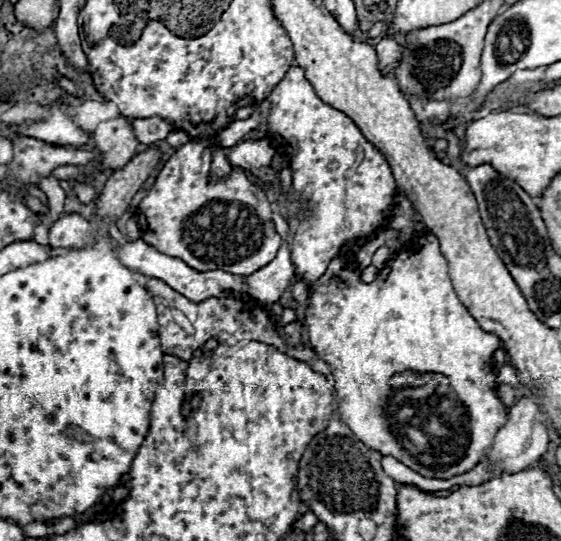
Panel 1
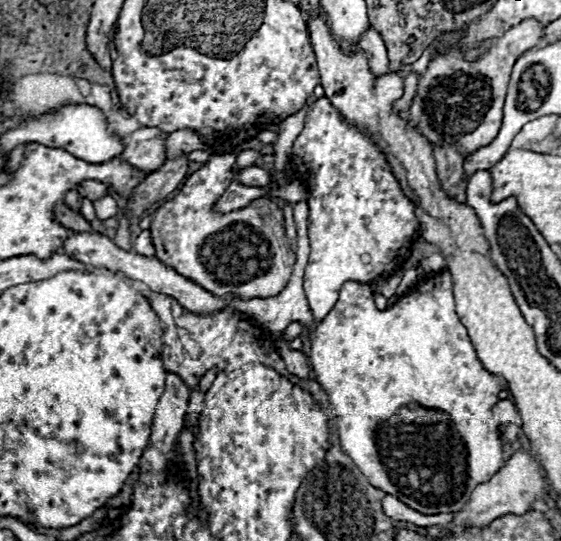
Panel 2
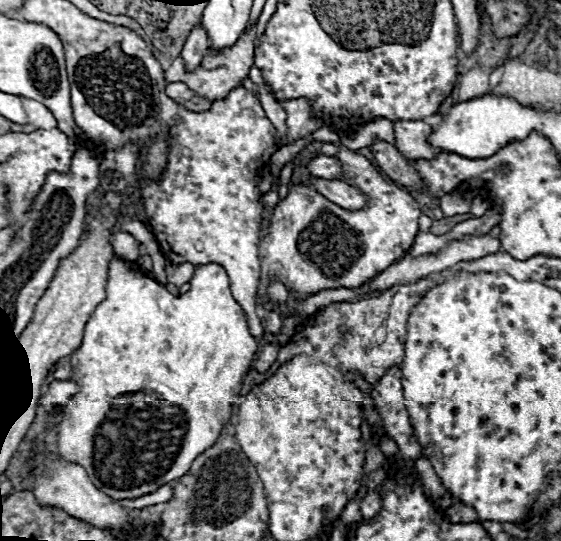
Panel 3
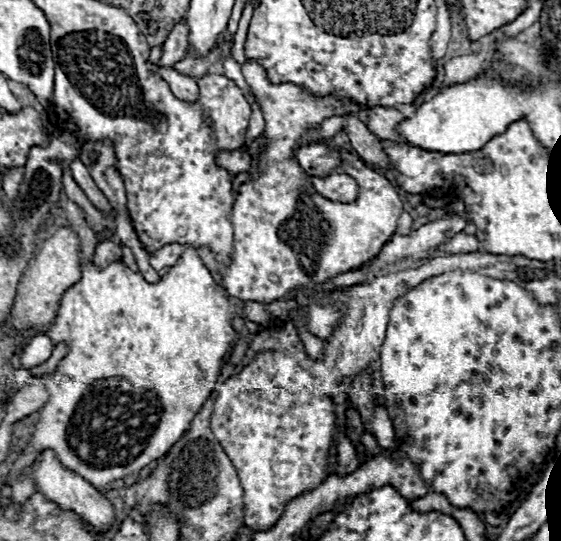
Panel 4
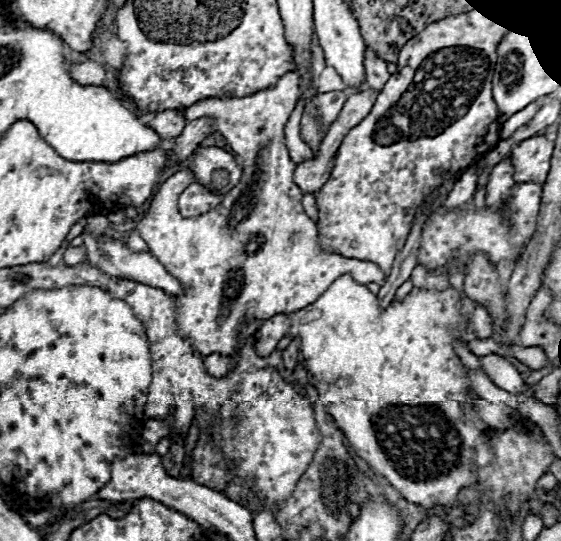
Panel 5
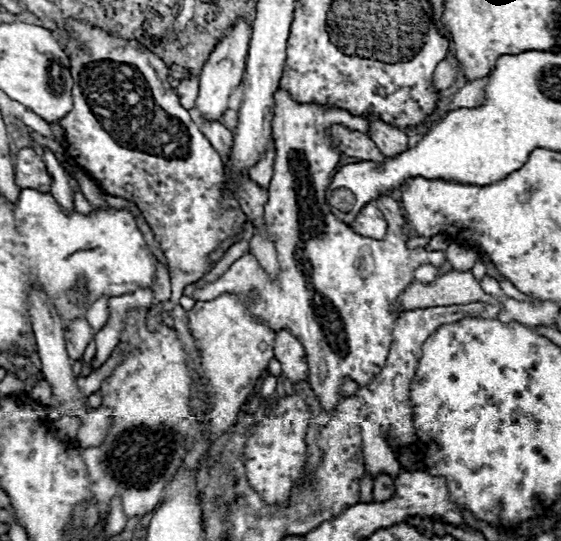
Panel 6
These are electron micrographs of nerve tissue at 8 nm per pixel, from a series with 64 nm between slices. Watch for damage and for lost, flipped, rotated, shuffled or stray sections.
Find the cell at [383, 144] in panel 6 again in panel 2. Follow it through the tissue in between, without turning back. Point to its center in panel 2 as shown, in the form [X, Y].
[144, 149]

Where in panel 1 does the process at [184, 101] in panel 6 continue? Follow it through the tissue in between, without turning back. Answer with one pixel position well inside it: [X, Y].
[337, 2]

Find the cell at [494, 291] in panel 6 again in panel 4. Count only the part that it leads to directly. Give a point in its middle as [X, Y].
[461, 243]

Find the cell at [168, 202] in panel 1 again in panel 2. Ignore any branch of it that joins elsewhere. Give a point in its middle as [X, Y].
[244, 252]

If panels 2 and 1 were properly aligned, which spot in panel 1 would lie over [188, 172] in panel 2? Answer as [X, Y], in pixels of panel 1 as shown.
[169, 152]

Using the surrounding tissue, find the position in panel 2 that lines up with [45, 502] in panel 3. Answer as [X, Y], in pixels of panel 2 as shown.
[513, 521]

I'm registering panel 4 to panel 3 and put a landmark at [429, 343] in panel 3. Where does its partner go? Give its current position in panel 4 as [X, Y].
[405, 335]

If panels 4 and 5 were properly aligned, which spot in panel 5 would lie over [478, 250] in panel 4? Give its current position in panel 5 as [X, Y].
[61, 256]

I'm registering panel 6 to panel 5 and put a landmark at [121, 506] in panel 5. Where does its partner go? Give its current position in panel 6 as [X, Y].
[432, 529]

